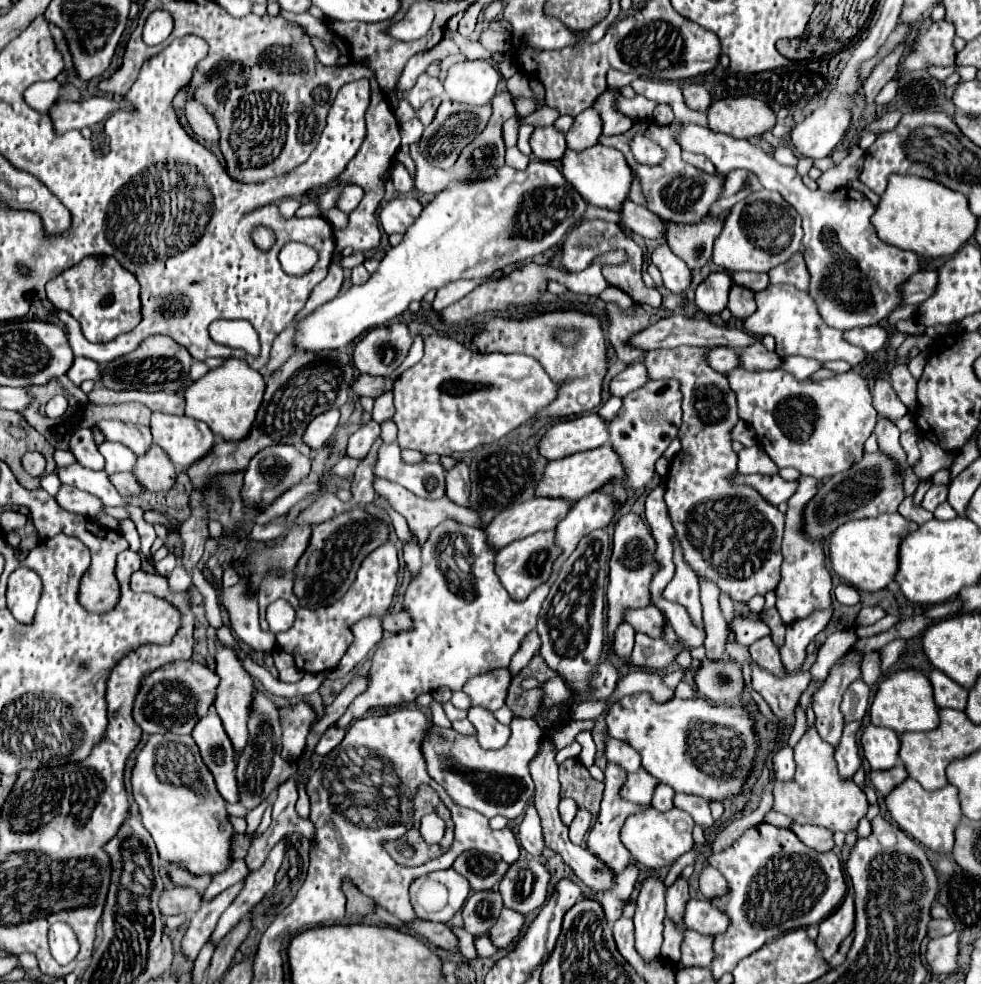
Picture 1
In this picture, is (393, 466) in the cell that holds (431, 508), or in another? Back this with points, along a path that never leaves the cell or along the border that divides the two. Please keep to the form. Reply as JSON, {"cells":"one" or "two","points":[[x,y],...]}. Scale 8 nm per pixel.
{"cells":"two","points":[[375,477],[381,477],[397,483],[421,498],[439,499],[445,496]]}

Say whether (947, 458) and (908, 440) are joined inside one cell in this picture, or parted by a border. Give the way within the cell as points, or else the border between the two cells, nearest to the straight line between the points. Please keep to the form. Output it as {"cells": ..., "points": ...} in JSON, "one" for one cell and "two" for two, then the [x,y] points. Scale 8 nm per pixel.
{"cells":"two","points":[[913,468],[919,463],[919,460],[921,459],[921,449],[917,444],[920,437]]}

